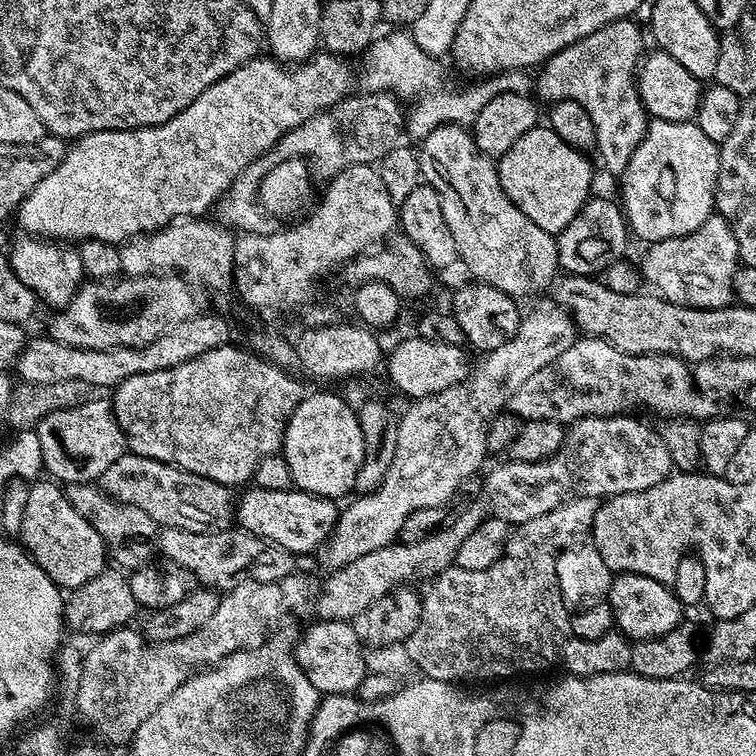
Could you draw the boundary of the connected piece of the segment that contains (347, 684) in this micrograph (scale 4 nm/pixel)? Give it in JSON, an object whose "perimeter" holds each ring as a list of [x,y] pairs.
{"perimeter":[[[317,619],[315,623],[304,633],[299,633],[294,649],[296,661],[302,666],[306,678],[310,678],[313,686],[324,696],[346,696],[355,693],[362,678],[369,673],[361,633],[357,629],[355,632],[353,625],[347,620]]]}

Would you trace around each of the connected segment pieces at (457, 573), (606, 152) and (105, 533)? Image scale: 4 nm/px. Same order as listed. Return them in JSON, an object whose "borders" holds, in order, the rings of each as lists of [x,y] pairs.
{"borders":[[[[595,499],[582,500],[570,504],[563,504],[560,508],[556,508],[552,512],[548,512],[545,516],[538,518],[530,518],[530,522],[515,525],[509,531],[508,540],[504,543],[504,553],[498,558],[498,562],[494,562],[494,566],[490,566],[486,570],[462,570],[455,566],[441,572],[427,585],[428,593],[425,591],[422,596],[422,614],[418,618],[418,626],[414,630],[414,634],[410,634],[410,638],[406,641],[406,647],[413,665],[417,669],[421,668],[423,675],[429,680],[447,680],[449,682],[468,682],[464,680],[492,680],[495,676],[516,676],[512,678],[520,678],[523,672],[540,672],[543,668],[548,668],[552,663],[561,659],[564,644],[570,639],[570,609],[564,603],[560,587],[558,586],[558,578],[556,577],[556,558],[558,553],[569,543],[568,535],[571,532],[587,533],[592,527],[592,516],[598,507]]],[[[632,18],[615,20],[602,26],[602,30],[594,30],[594,34],[558,50],[558,54],[539,65],[534,76],[534,92],[541,101],[573,100],[590,114],[596,135],[595,151],[600,152],[600,160],[612,178],[624,173],[650,123],[636,89],[638,65],[646,47],[644,36],[634,21]]],[[[95,483],[69,484],[66,495],[70,506],[74,506],[74,510],[78,510],[78,514],[82,514],[82,518],[86,518],[94,530],[98,530],[113,565],[124,570],[135,570],[153,563],[158,552],[158,526],[154,518],[146,514],[146,510],[138,510],[138,506],[112,499]]]]}

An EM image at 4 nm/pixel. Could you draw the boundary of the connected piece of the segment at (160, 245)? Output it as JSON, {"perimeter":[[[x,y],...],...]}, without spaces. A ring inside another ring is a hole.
{"perimeter":[[[179,216],[165,228],[132,237],[119,251],[120,272],[124,276],[150,276],[161,270],[175,270],[189,281],[197,280],[208,288],[220,288],[227,280],[229,283],[236,263],[233,233],[222,224],[204,216]]]}

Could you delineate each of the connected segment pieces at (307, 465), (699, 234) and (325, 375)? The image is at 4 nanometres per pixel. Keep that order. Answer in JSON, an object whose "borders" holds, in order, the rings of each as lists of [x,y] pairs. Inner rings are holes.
{"borders":[[[[316,392],[305,395],[294,414],[288,420],[284,431],[282,455],[290,466],[293,485],[299,491],[309,492],[325,498],[341,498],[356,487],[358,466],[364,461],[364,435],[360,425],[360,417],[355,407],[351,408],[340,396],[332,392]]],[[[719,214],[708,217],[698,230],[678,238],[666,238],[657,244],[648,244],[645,247],[644,257],[638,260],[641,277],[653,284],[655,291],[672,304],[681,304],[687,308],[726,308],[733,303],[736,274],[742,261],[738,242],[734,238],[734,230]]],[[[337,322],[321,328],[303,329],[300,337],[295,337],[294,347],[299,367],[304,367],[316,380],[348,380],[363,372],[372,372],[381,367],[380,340],[373,329],[359,323],[343,324]]]]}

